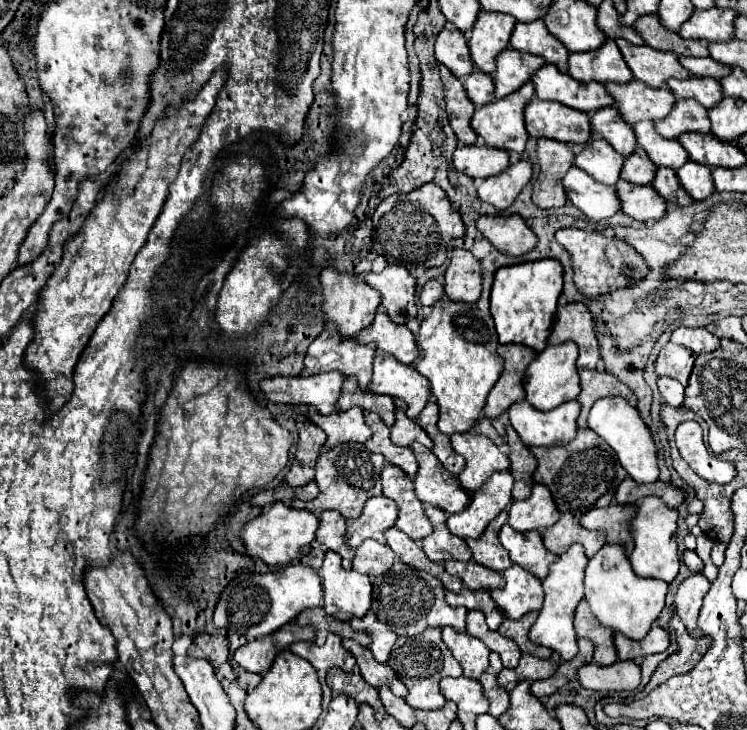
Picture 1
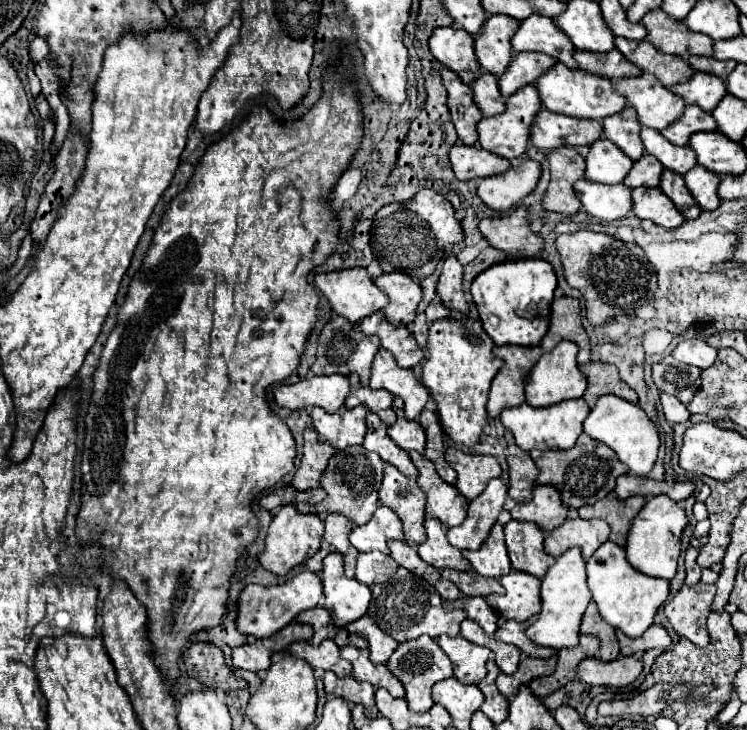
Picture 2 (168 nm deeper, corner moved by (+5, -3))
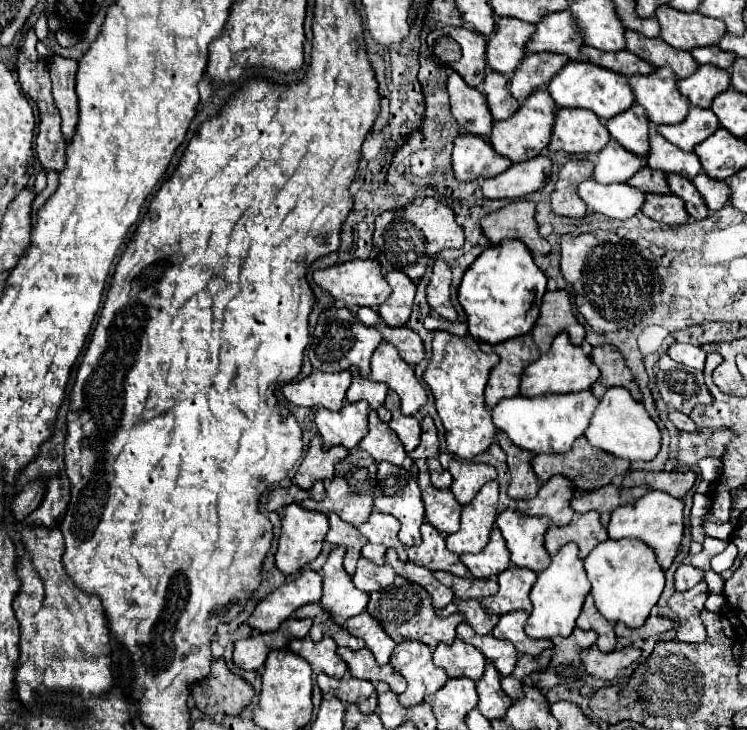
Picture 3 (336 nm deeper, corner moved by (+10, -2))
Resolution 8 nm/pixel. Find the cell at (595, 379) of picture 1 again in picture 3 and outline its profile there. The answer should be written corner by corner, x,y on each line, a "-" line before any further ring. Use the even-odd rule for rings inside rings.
597,346
591,352
591,362
599,368
601,376
591,386
591,392
595,398
603,398
605,390
611,386
623,386
631,392
635,400
641,400
641,394
637,390
637,384
633,382
633,376
629,368
625,366
623,356
613,346

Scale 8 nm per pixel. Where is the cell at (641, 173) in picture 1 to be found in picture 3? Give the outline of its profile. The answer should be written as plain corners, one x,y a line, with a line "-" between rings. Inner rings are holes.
643,166
637,174
633,174
633,178
629,178
627,184
637,188
637,190
641,190
641,192
669,194
669,186
667,186
665,174
661,170
653,170
649,166

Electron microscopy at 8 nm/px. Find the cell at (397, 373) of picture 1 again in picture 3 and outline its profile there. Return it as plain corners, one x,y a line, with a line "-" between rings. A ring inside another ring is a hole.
381,342
371,358
371,374
369,380
387,384
395,394
401,398
401,412
407,416
413,416
421,410
421,406
427,402
425,388
417,382
413,368
403,362
397,354
397,350

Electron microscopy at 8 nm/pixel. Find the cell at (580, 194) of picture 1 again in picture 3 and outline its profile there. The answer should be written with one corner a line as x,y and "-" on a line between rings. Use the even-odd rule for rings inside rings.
593,178
581,182
577,186
577,192
591,212
617,220
635,216
645,200
645,194
633,190
627,184
599,184

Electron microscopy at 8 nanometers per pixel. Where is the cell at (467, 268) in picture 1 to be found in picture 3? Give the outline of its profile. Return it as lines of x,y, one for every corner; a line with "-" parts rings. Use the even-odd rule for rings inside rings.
437,258
433,266
433,276
427,286
427,302
441,318
453,322
457,320
457,312
451,304
449,284
451,284
451,268
441,258

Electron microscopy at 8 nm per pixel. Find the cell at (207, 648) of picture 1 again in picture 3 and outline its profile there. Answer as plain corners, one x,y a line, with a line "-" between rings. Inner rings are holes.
217,658
211,662
209,676
191,684
191,696
203,714
239,714
251,702
253,688

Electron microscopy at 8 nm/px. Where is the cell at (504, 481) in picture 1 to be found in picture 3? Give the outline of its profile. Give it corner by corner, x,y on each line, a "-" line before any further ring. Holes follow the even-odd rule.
491,480
479,490
473,502
463,506
461,528
447,536
447,550
453,554
477,554
487,546
493,522
497,518
497,496
497,482

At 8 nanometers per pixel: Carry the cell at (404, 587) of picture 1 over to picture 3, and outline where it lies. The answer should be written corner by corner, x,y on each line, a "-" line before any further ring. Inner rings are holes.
397,576
393,586
389,590
375,590
369,594
369,604
367,612
379,622
379,626
399,644
403,640
419,640
427,644
429,648
435,648
439,642
451,644
455,640
455,628
463,618
463,614
451,614
447,618
441,618
435,614
433,608
433,598
429,598
429,592
407,578

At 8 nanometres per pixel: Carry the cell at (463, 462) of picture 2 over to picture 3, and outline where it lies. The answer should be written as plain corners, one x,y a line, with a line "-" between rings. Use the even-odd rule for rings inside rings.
443,452
439,460
441,460
441,466
453,476
451,492
455,494
459,504
469,504
485,482
497,478
497,470
483,462
459,460
449,452

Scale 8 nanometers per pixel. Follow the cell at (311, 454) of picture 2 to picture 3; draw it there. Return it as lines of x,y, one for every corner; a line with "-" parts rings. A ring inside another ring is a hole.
315,436
309,444
309,450
305,452
305,458
295,474
295,484
299,488
311,488
315,480
333,478
333,466
347,456
349,450
343,446
331,446
323,448
323,442
319,436

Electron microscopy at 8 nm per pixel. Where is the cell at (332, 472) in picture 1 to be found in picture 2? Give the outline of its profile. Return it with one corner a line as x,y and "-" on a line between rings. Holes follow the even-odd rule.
362,445
336,451
322,477
322,489
326,489
328,493
326,499
318,505
298,503
296,509
300,513
316,513
316,515
322,513
322,517
326,517
328,513
342,513
354,525
364,525
372,519
374,511
378,509
378,489
382,483
382,469
384,469
384,461
380,459
380,455
366,451

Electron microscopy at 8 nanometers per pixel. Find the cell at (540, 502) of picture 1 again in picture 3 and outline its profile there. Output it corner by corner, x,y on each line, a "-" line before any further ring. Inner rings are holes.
563,476
547,480
529,500
517,500
515,510
525,516
547,516
553,524
565,526
573,518
571,484

